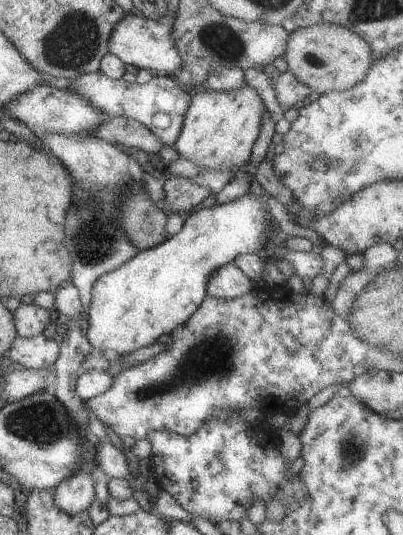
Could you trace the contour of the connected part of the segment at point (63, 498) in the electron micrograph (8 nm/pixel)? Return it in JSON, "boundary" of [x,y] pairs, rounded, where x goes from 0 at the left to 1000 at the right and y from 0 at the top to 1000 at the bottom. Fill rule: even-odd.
{"boundary":[[[216,862],[186,888],[159,895],[136,912],[136,944],[166,963],[196,963],[226,948],[236,933],[228,879]]]}

